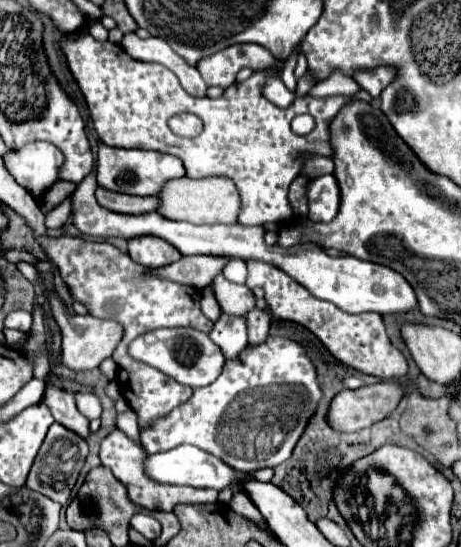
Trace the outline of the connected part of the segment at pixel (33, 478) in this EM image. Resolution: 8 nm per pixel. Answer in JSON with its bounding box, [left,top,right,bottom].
[25,423,89,505]

